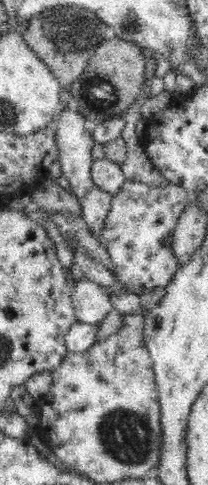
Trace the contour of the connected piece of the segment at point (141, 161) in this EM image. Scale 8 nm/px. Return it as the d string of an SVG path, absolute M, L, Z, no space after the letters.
M143 82L135 101L126 109L126 126L122 131L122 138L126 141L128 152L122 172L131 181L138 181L149 187L165 187L168 179L150 162L145 145L135 132L135 125L142 117L141 105L145 103L148 94L147 84Z

